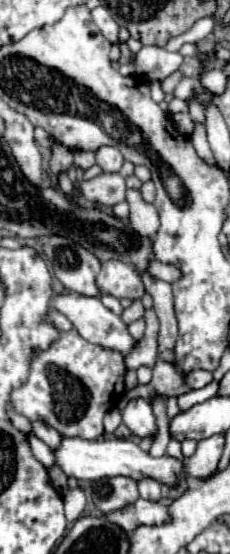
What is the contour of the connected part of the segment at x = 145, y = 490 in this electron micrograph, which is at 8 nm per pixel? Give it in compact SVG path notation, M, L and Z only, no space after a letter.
M144 478L138 482L138 490L140 490L140 496L144 500L152 500L152 502L158 502L162 498L160 494L160 484L152 478Z

